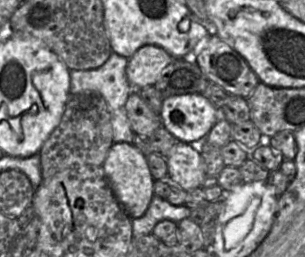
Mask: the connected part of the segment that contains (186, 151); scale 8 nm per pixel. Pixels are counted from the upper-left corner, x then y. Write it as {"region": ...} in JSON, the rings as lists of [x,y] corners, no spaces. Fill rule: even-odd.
{"region":[[[177,141],[166,161],[168,176],[177,186],[187,192],[202,188],[207,175],[198,145]]]}

